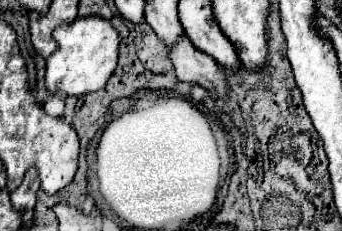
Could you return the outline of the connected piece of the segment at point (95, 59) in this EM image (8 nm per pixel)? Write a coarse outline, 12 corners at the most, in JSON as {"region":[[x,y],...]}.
{"region":[[98,16],[54,30],[50,94],[106,86],[120,36]]}

